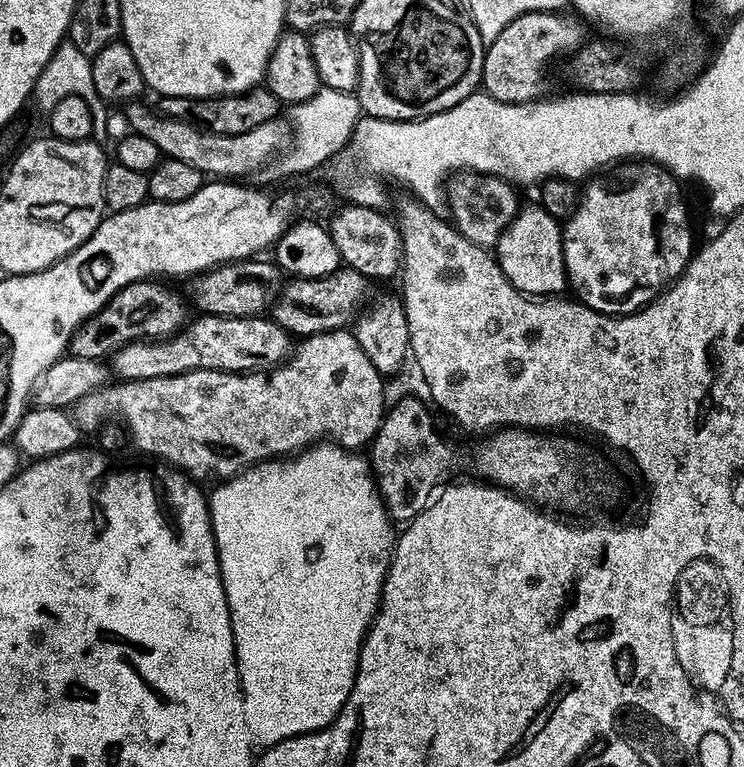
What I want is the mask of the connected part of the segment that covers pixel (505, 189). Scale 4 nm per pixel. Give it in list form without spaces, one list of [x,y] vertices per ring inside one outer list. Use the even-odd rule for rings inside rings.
[[[465,170],[455,173],[446,185],[446,208],[447,211],[452,211],[451,223],[479,248],[495,249],[500,235],[516,217],[518,203],[516,204],[515,190],[517,191],[509,181],[499,176],[489,176],[486,172]]]

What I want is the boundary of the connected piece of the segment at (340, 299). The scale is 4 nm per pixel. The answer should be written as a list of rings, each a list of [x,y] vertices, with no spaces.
[[[347,266],[317,280],[292,278],[285,283],[279,300],[271,309],[270,316],[296,338],[347,329],[365,307],[364,299],[368,296],[368,287],[370,287],[368,277]]]

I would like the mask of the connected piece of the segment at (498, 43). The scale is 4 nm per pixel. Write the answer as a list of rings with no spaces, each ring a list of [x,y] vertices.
[[[527,12],[514,18],[484,49],[483,91],[503,104],[531,104],[543,97],[544,75],[559,56],[567,57],[585,43],[586,24],[579,15],[563,12]]]

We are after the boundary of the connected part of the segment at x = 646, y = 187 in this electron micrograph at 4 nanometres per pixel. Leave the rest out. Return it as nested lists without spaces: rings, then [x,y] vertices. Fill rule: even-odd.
[[[628,162],[623,166],[617,167],[613,172],[616,172],[612,176],[613,182],[620,185],[617,188],[603,188],[600,184],[592,184],[585,192],[583,189],[575,214],[563,225],[564,261],[566,262],[566,274],[568,275],[568,288],[571,291],[576,291],[573,292],[575,299],[586,306],[590,306],[590,310],[598,310],[607,316],[628,316],[632,312],[638,312],[640,309],[645,308],[647,304],[651,304],[657,296],[667,293],[671,289],[668,287],[687,270],[688,263],[691,260],[693,263],[692,224],[688,221],[688,208],[684,205],[684,196],[680,193],[681,181],[673,176],[667,168],[652,165],[648,162]]]

